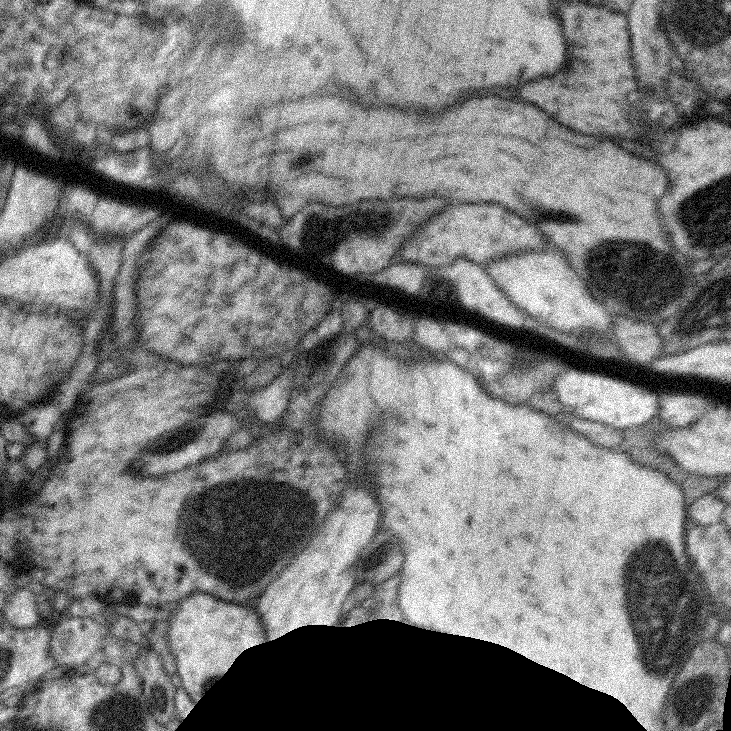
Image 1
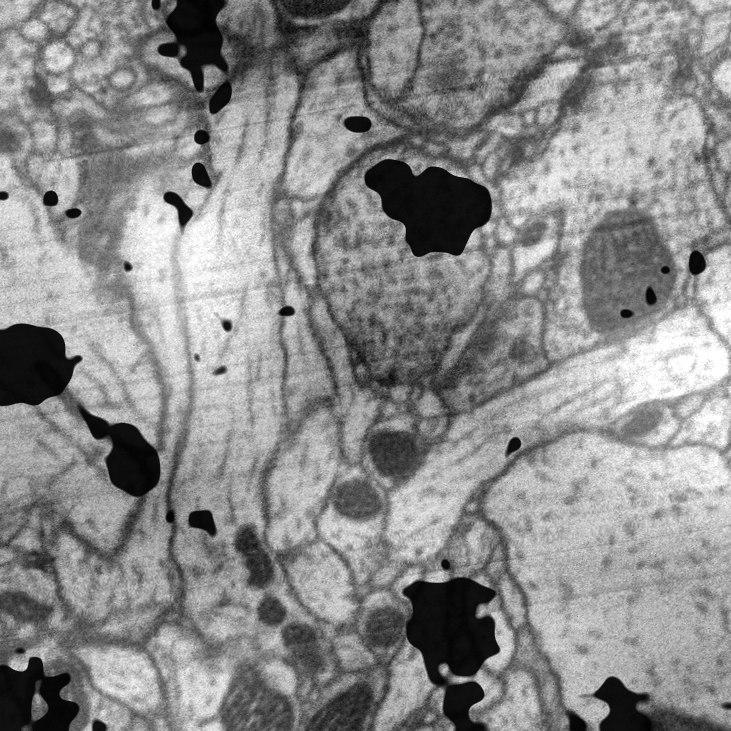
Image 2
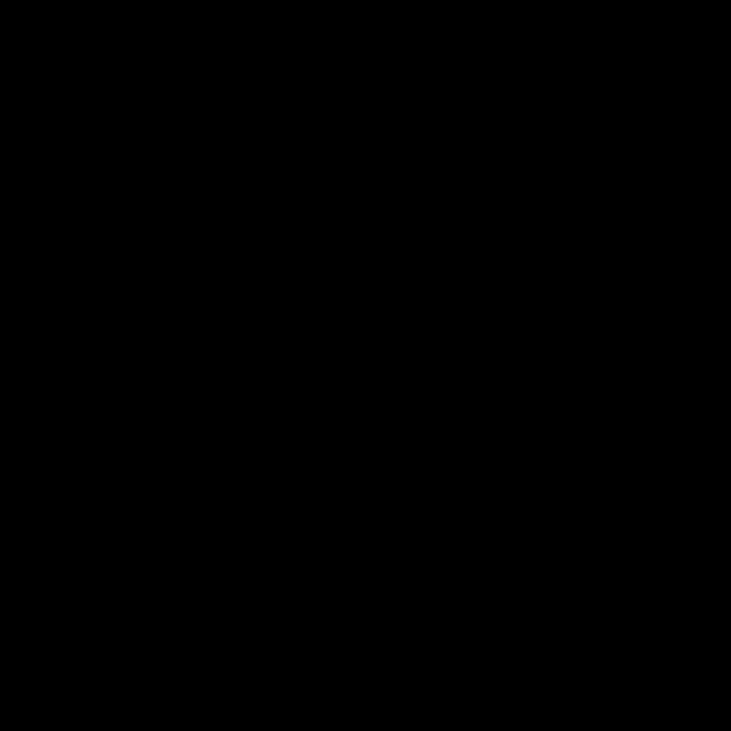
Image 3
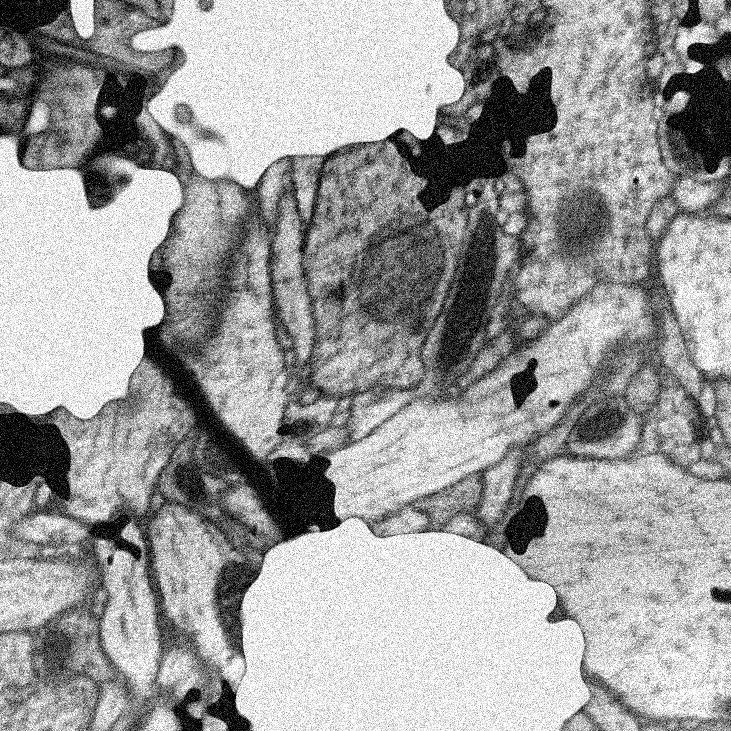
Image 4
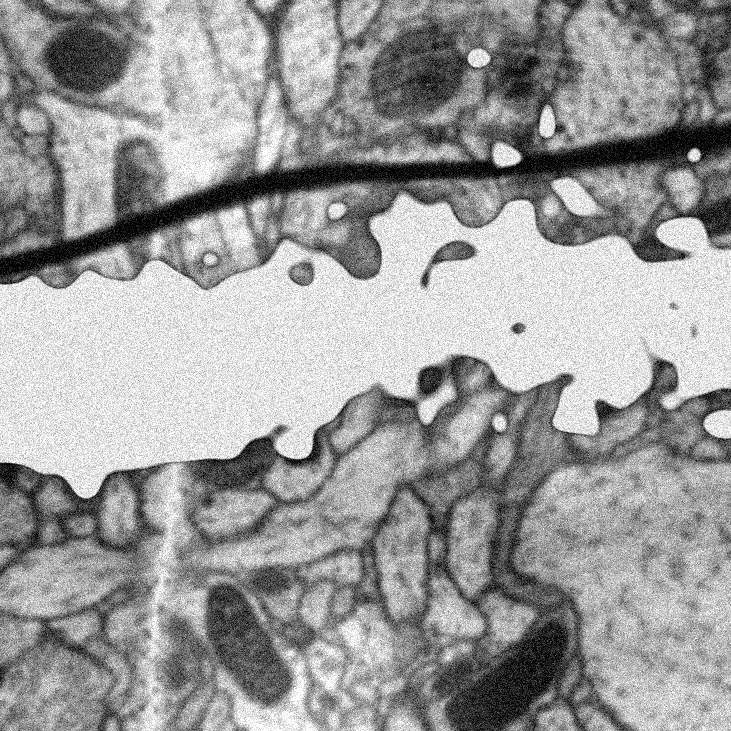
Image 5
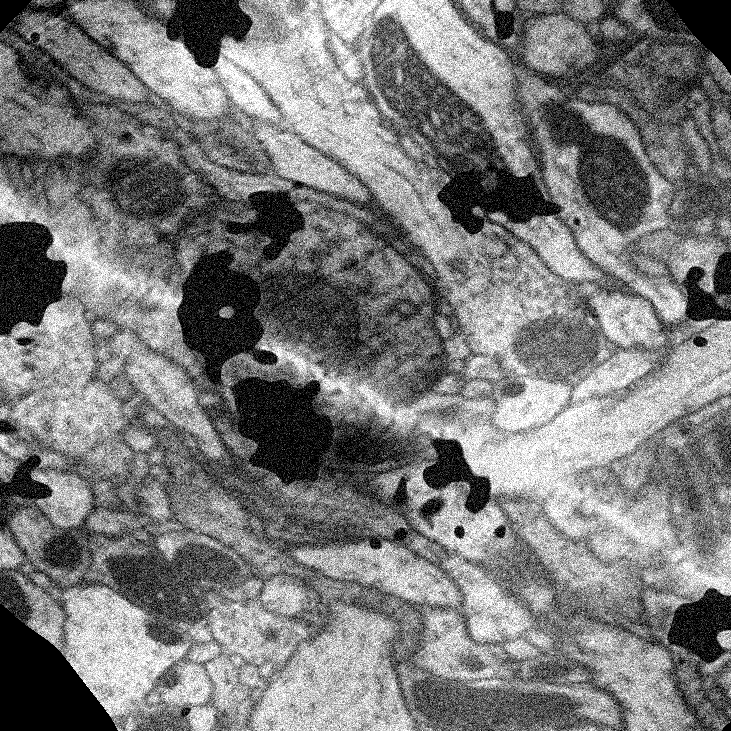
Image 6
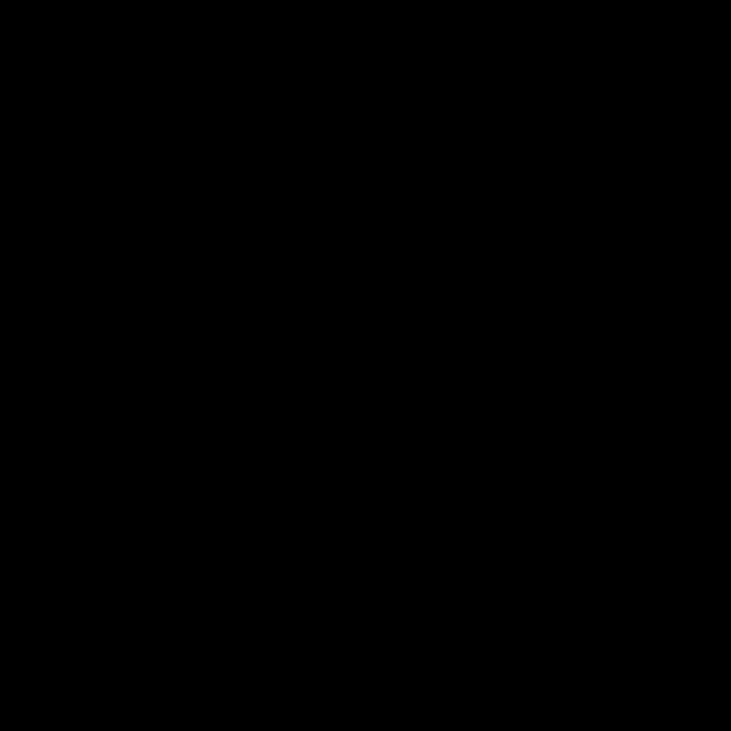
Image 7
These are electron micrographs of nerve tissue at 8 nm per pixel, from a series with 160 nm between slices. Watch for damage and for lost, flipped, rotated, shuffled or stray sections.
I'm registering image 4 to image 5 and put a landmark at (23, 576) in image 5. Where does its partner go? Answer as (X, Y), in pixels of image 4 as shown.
(25, 583)

